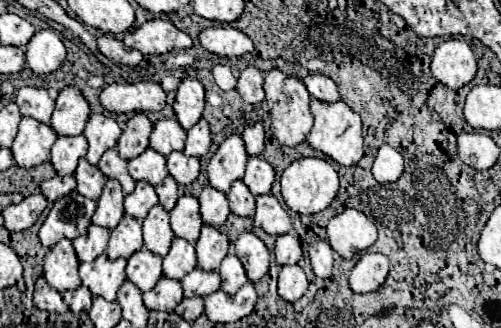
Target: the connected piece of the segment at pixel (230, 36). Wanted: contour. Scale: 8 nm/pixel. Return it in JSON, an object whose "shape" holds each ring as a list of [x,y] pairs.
{"shape":[[[222,25],[222,27],[210,27],[200,33],[200,43],[206,51],[220,55],[220,57],[240,57],[244,53],[254,51],[254,45],[250,37],[246,37],[242,31]]]}

